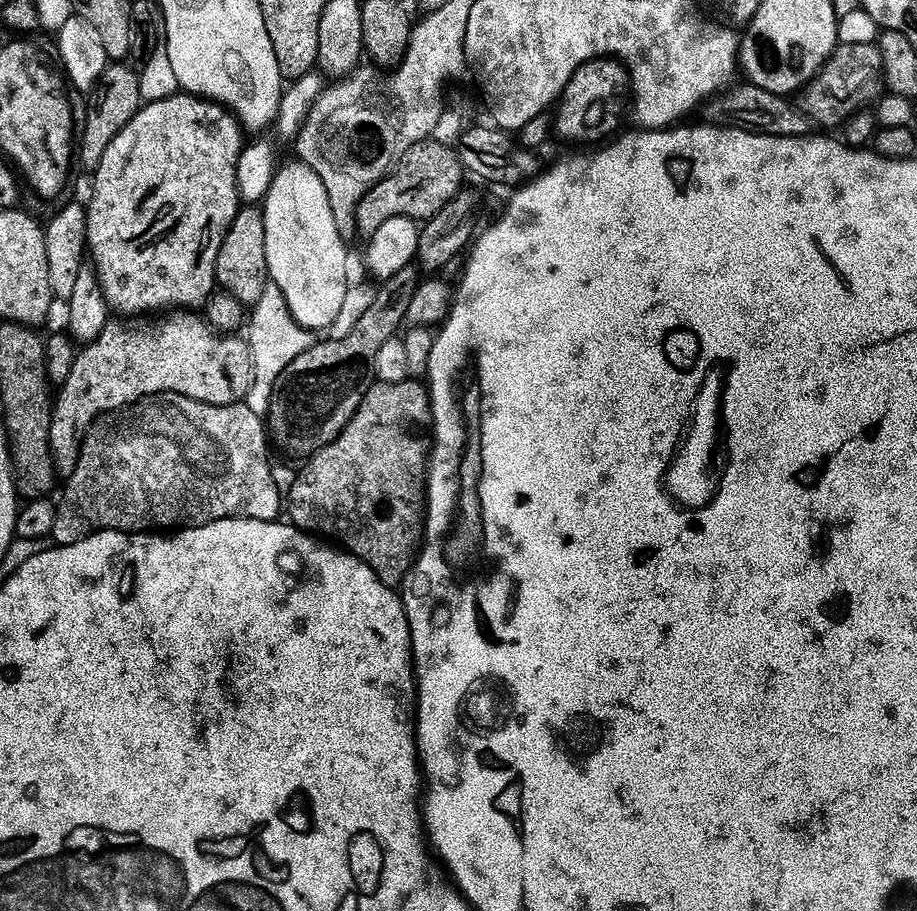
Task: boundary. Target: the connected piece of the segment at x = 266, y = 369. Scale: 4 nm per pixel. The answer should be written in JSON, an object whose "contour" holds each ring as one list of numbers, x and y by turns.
{"contour":[[269,282,262,290,258,302,251,305,250,315,246,320,246,339,248,349,252,351,252,385,248,391,246,402,254,414,267,417,270,406,270,394,277,378,302,354,311,344,315,344,318,336,313,329,303,328,290,314,286,306,286,298,282,298,282,290]]}

